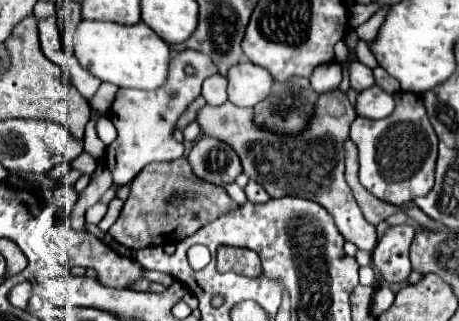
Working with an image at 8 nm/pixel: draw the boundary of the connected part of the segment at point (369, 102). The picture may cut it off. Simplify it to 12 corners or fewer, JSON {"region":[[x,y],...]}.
{"region":[[383,88],[363,90],[355,110],[373,120],[395,110],[393,94]]}

